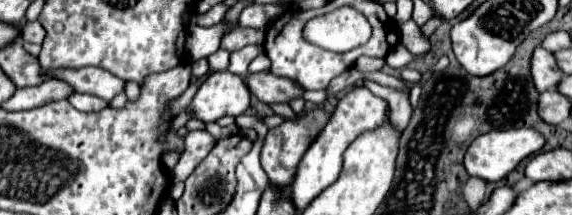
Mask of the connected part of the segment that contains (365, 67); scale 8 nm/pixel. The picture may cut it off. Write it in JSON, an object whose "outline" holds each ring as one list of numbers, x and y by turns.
{"outline":[[361,56,355,64,355,68,359,72,375,72,375,70,381,70,385,66,385,60,377,60,377,58,367,58,367,56]]}

